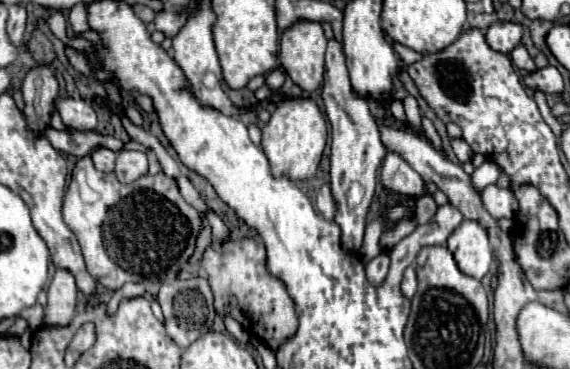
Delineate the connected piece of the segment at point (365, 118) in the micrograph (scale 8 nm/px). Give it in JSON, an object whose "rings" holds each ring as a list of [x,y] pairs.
{"rings":[[[336,39],[328,41],[326,49],[326,75],[324,75],[324,89],[322,89],[324,109],[332,127],[332,157],[330,157],[330,187],[332,195],[338,205],[336,223],[342,229],[342,247],[348,253],[358,253],[362,247],[364,227],[366,227],[366,213],[376,193],[378,183],[378,169],[382,165],[384,155],[388,149],[380,139],[380,127],[376,119],[370,115],[368,103],[352,91],[346,59],[342,51],[342,43]]]}

